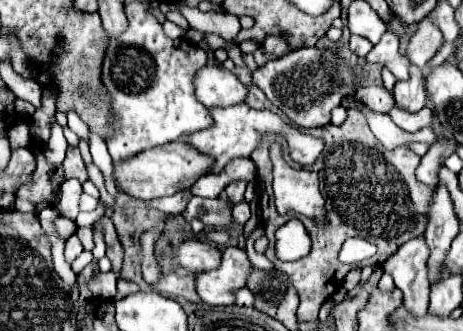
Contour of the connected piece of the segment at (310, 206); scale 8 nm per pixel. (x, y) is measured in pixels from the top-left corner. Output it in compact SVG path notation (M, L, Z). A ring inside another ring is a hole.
M276 142L271 144L269 151L272 151L274 163L272 187L278 213L286 215L294 211L308 219L322 221L326 217L326 201L320 193L318 175L306 169L292 169L284 163L281 146Z

